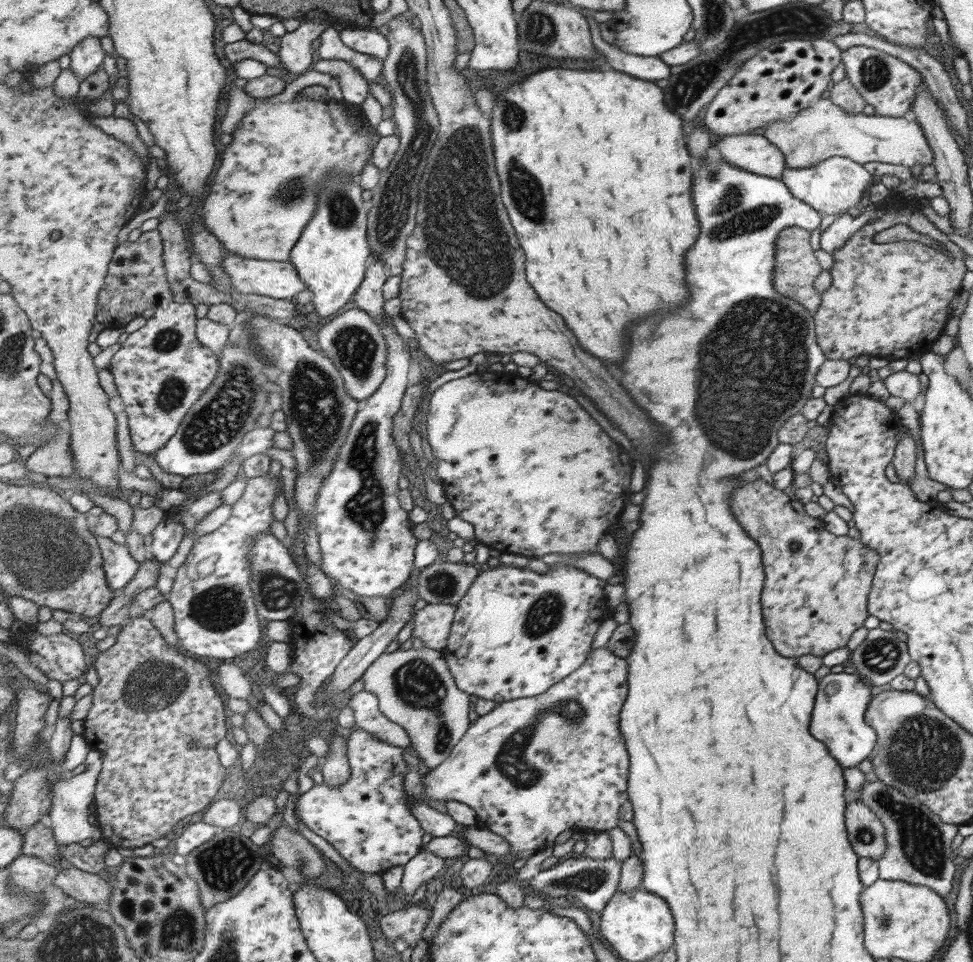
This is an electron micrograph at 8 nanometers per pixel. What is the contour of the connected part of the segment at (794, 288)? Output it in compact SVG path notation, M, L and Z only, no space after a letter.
M791 226L784 228L777 235L775 241L774 269L772 282L774 291L783 297L796 300L804 306L810 313L818 309L821 297L820 292L814 289L813 281L822 269L813 255L813 250L809 244L810 231Z

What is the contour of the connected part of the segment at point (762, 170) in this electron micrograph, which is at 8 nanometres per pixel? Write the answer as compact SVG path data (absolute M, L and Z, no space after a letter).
M739 134L714 137L712 146L722 153L724 161L751 174L779 180L785 169L783 153L763 136Z

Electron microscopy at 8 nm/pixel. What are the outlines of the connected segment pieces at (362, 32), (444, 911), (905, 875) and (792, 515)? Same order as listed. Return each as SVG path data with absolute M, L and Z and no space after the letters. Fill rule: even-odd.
M373 27L343 30L341 38L349 48L361 54L371 55L383 61L389 56L390 42L388 38Z
M444 885L443 890L439 892L435 904L431 907L431 918L427 928L423 930L423 938L428 945L433 943L433 939L437 935L441 923L446 919L448 913L461 901L465 891L459 890L458 892L450 885Z
M879 779L874 782L863 781L855 794L855 801L864 804L875 814L884 830L885 848L877 860L879 879L900 880L910 885L926 886L940 897L951 892L955 883L955 856L951 849L951 840L957 834L956 825L941 822L922 802L905 796Z
M760 478L744 482L732 490L730 506L735 508L735 518L747 530L747 534L755 539L761 551L765 580L759 602L765 622L764 634L773 650L781 657L796 660L804 655L822 658L827 652L845 647L851 634L863 627L869 616L866 601L878 563L877 551L864 546L859 539L827 532L823 528L823 521L809 517L794 496L773 488Z

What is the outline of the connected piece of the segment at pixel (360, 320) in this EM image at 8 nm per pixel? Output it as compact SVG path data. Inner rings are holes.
M354 305L335 316L317 334L319 345L342 372L348 393L363 403L374 396L386 381L388 344L379 322L372 314Z

